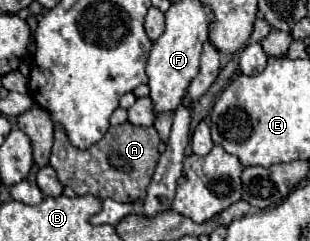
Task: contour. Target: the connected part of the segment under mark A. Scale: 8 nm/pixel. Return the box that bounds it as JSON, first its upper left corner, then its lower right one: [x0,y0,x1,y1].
[51,122,159,202]

